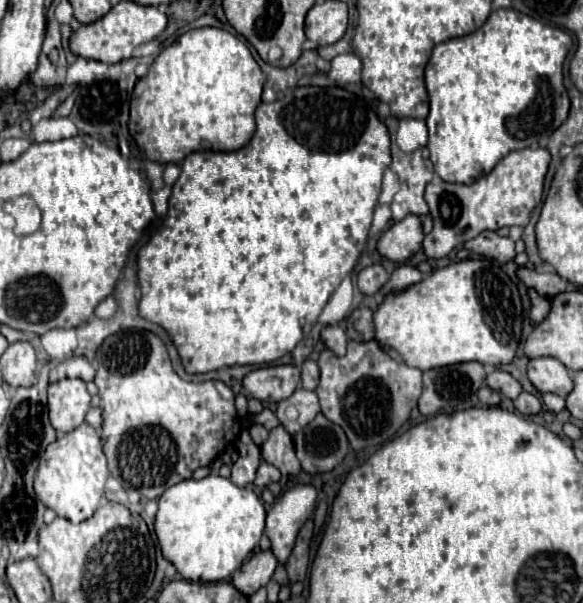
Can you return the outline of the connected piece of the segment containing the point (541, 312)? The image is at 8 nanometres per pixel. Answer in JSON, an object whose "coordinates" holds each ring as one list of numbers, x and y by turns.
{"coordinates":[[529,289,529,299,531,299,531,325,539,325,551,311,551,301,543,295,539,295,535,289]]}

